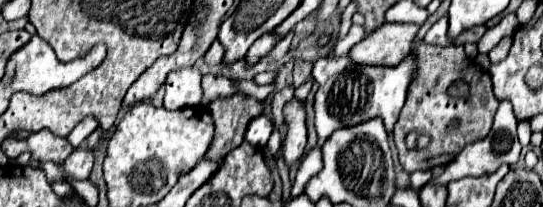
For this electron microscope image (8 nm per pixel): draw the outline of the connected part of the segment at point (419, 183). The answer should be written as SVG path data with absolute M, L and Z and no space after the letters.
M430 170L427 171L415 171L410 175L410 183L411 186L418 190L421 187L423 187L425 184L427 184L429 182L429 180L431 179L432 174Z

